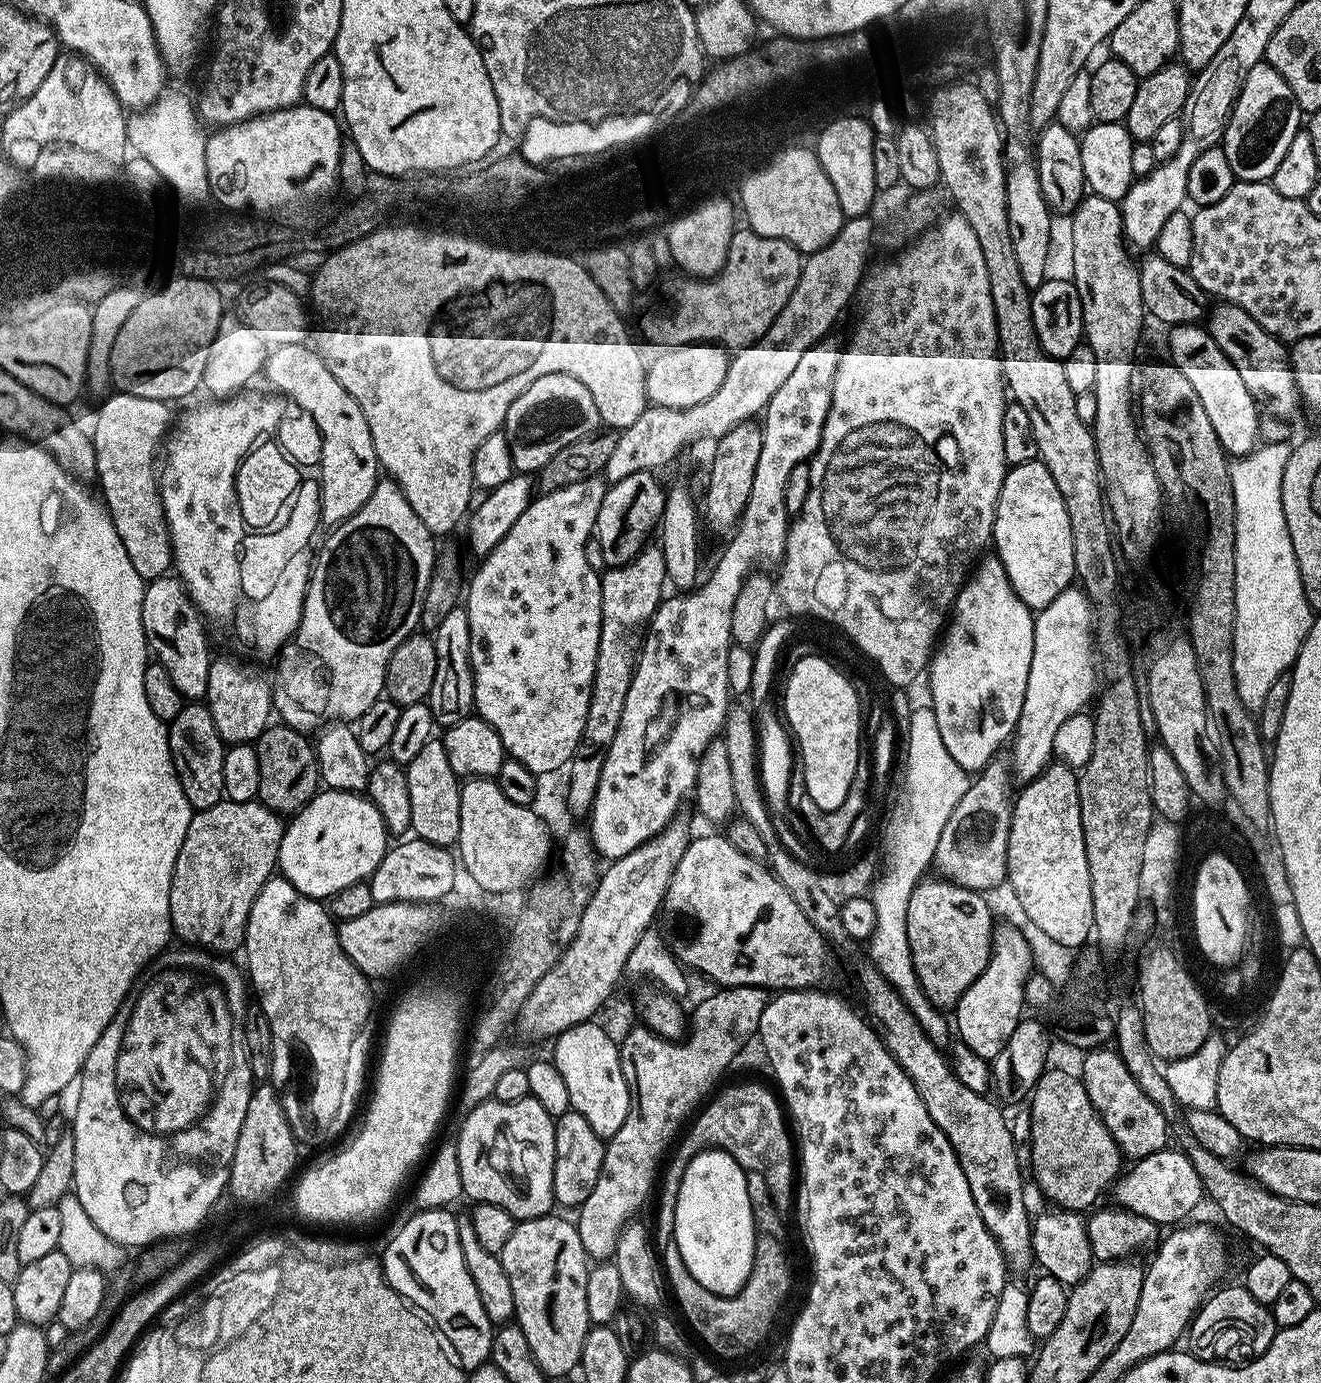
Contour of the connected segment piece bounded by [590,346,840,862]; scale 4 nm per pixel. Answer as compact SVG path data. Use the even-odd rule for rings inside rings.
M817 346L806 350L806 354L798 362L798 367L790 373L790 378L782 382L782 386L774 398L770 398L768 407L762 413L762 454L758 454L758 466L754 469L754 486L750 486L750 498L746 502L744 512L740 516L740 523L736 525L731 533L732 541L724 548L724 553L720 556L720 596L707 596L701 590L693 591L691 594L672 594L660 601L656 607L656 613L653 614L648 622L647 629L642 637L640 645L640 655L636 662L636 673L630 682L630 690L626 694L626 706L622 706L622 722L618 722L618 734L614 734L614 742L606 754L606 762L602 766L602 778L598 778L598 790L592 803L590 813L590 835L592 845L595 846L597 853L601 857L605 856L605 861L611 862L638 850L647 840L654 839L667 824L677 819L680 803L684 799L689 799L690 793L696 787L696 775L698 774L698 762L710 746L710 742L721 735L724 727L724 719L728 716L730 701L728 701L728 684L730 677L726 674L726 666L730 663L730 649L733 645L731 636L731 615L734 611L734 602L737 601L738 592L742 589L743 583L746 582L749 575L759 573L761 570L776 570L784 562L784 551L786 550L786 538L790 527L790 515L786 508L786 486L790 479L791 471L799 464L808 464L812 457L815 456L818 446L822 442L822 430L826 422L826 414L830 410L830 398L832 397L832 387L834 386L834 370L840 361L840 352L837 349L824 348Z

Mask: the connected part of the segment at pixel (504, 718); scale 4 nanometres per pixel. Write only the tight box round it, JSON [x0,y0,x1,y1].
[468,476,606,774]

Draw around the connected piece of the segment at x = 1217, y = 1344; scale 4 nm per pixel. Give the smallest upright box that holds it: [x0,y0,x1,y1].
[1202,1286,1278,1362]

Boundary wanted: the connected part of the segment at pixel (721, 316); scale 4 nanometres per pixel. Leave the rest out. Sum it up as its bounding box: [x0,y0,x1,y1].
[644,230,801,350]

